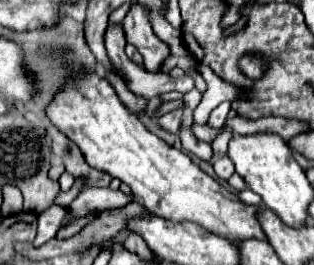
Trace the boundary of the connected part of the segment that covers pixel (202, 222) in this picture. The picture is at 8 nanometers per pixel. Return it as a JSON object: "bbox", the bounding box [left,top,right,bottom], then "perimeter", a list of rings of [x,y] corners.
{"bbox":[47,74,267,244],"perimeter":[[[87,74],[79,80],[69,82],[55,98],[53,102],[47,106],[47,116],[51,118],[51,122],[67,136],[71,138],[83,152],[83,156],[87,158],[89,166],[105,170],[107,174],[111,174],[113,178],[119,178],[121,182],[125,182],[131,192],[135,194],[135,198],[155,216],[161,216],[169,222],[195,222],[199,226],[203,226],[205,230],[227,238],[229,242],[241,244],[245,240],[267,240],[261,224],[259,224],[259,212],[261,206],[253,206],[253,204],[245,204],[241,202],[233,192],[229,192],[227,188],[223,188],[215,178],[211,178],[209,174],[205,174],[195,162],[191,162],[191,158],[181,152],[175,150],[173,146],[165,144],[161,138],[157,138],[155,134],[151,134],[139,120],[137,116],[133,116],[125,104],[117,98],[113,86],[105,80],[99,78],[97,74]]]}

